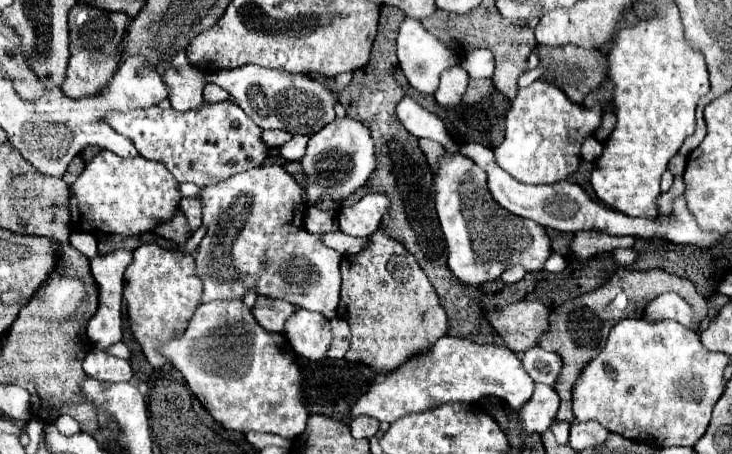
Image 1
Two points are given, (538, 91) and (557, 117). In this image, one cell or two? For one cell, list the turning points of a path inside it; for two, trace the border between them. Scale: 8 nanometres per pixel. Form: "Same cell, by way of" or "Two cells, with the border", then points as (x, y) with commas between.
Same cell, by way of (547, 106)

